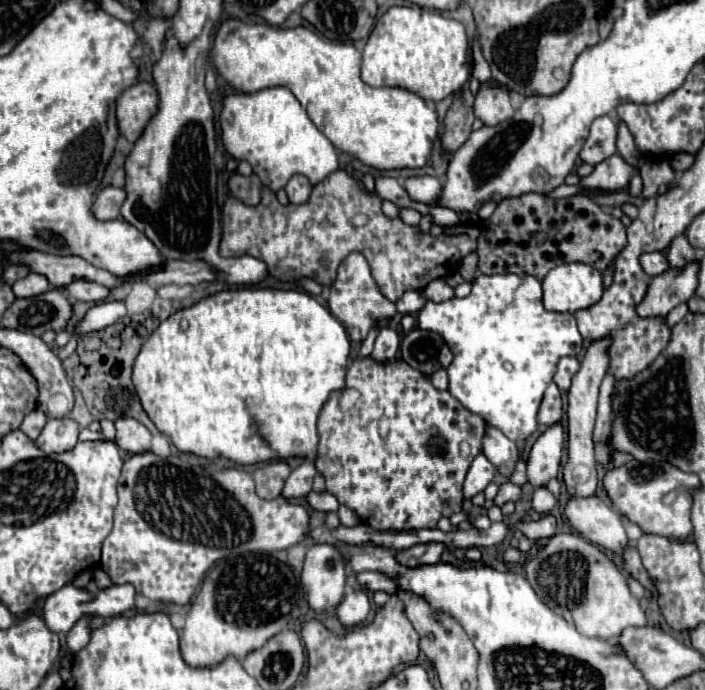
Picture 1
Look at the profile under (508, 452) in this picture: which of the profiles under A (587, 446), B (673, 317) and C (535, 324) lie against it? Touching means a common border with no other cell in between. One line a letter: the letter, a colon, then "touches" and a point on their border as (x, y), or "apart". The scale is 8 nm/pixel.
A: apart
B: apart
C: touches (503, 433)

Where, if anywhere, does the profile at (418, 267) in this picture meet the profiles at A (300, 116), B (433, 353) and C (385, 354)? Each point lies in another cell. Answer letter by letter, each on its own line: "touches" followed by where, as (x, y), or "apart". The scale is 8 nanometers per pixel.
A: touches (327, 176)
B: apart
C: apart

